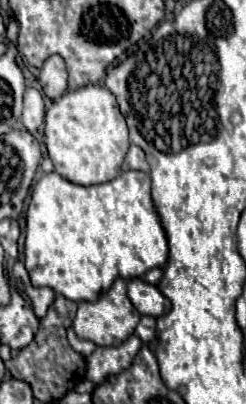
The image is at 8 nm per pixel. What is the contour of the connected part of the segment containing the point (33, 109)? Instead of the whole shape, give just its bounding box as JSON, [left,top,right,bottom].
[22,88,46,132]

